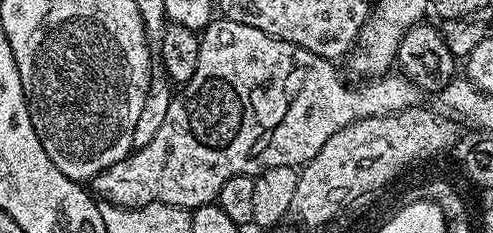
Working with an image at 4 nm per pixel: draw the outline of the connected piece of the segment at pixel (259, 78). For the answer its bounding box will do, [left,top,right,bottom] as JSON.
[90,18,416,210]

